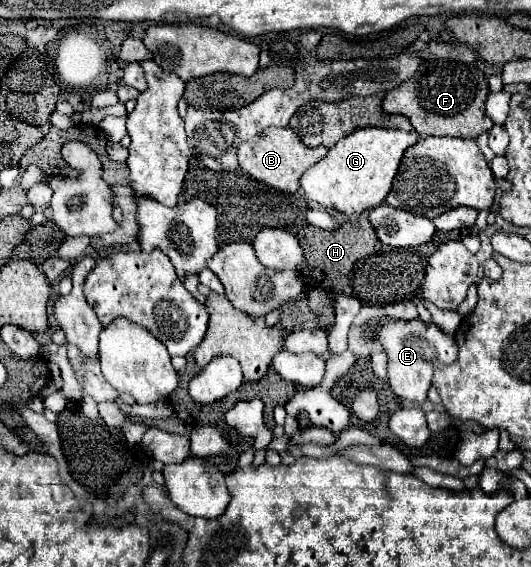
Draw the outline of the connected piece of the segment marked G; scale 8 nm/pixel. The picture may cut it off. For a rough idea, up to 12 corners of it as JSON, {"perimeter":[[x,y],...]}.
{"perimeter":[[359,128],[301,176],[309,200],[377,208],[417,132]]}

